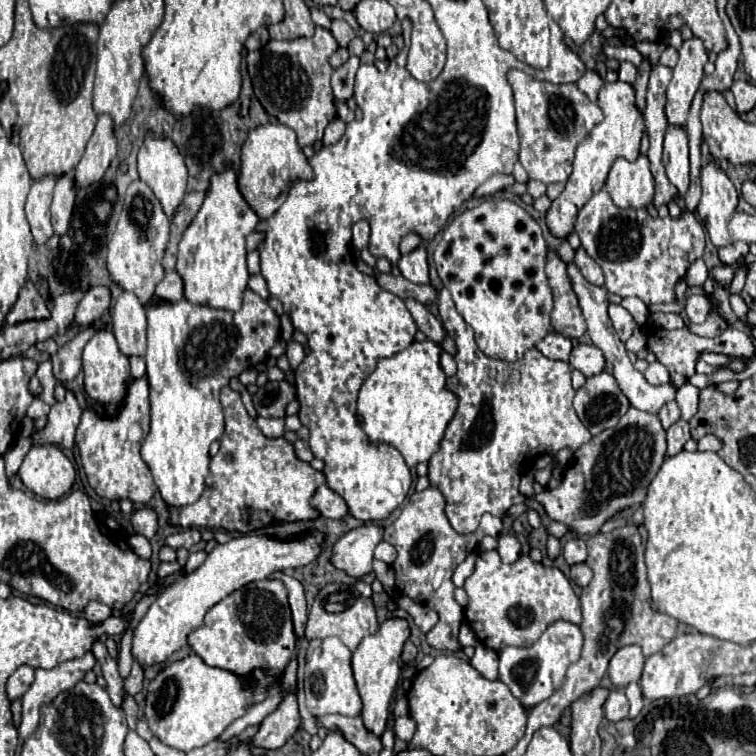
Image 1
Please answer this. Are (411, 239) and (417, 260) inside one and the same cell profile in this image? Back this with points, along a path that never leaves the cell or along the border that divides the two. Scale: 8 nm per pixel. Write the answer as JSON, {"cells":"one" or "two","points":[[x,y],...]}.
{"cells":"two","points":[[400,255],[409,254],[409,252],[412,252],[413,250],[415,250],[415,248],[418,248],[423,242]]}

